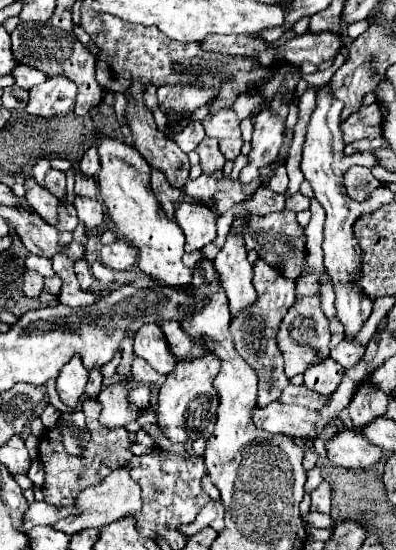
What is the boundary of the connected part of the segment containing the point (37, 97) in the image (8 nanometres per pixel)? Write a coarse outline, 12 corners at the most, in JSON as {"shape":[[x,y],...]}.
{"shape":[[49,77],[29,89],[29,115],[69,115],[77,87]]}

